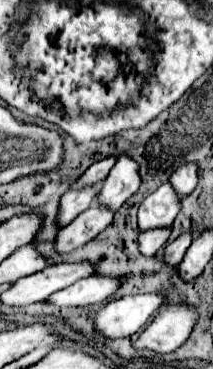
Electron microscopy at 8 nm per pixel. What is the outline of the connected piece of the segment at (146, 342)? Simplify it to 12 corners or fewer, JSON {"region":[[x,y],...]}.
{"region":[[181,303],[161,313],[135,349],[173,353],[191,335],[197,309]]}

